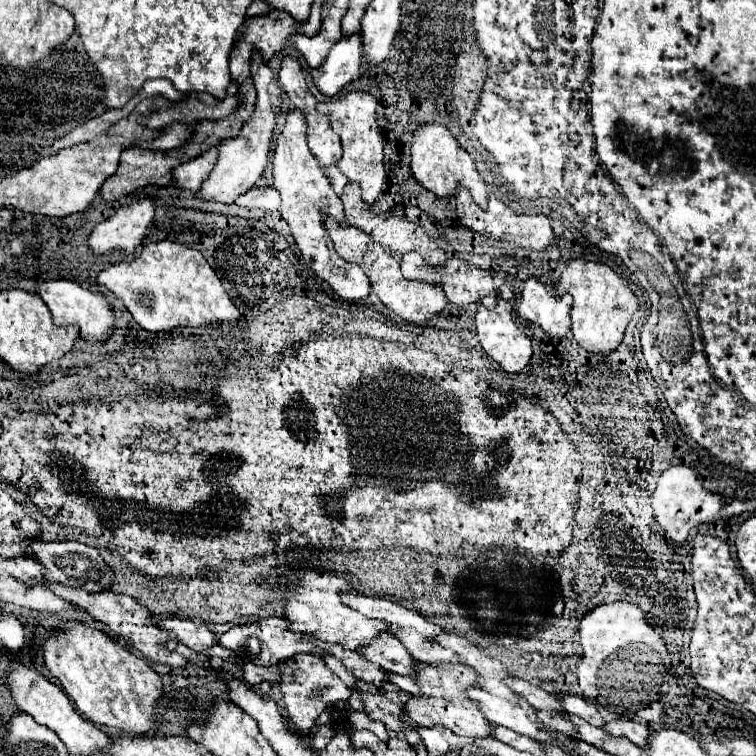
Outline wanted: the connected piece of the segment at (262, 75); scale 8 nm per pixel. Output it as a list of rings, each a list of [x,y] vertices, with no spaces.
[[[258,56],[258,60],[252,60],[252,78],[254,78],[254,86],[258,92],[256,110],[254,110],[252,118],[248,122],[244,122],[244,130],[240,132],[240,138],[220,142],[216,166],[210,172],[208,180],[204,180],[204,184],[200,188],[204,200],[216,200],[216,202],[232,204],[240,194],[248,192],[258,182],[258,178],[262,176],[262,172],[268,164],[270,142],[274,136],[274,126],[276,126],[278,116],[282,112],[282,98],[286,92],[282,90],[276,72],[260,56]]]

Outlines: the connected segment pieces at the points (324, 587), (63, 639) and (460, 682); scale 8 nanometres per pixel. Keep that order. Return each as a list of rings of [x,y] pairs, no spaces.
[[[308,572],[308,574],[292,576],[292,578],[288,578],[288,582],[298,582],[298,588],[288,592],[288,598],[286,598],[286,618],[288,618],[292,630],[308,632],[308,634],[314,634],[318,640],[338,642],[348,648],[368,646],[376,636],[380,636],[384,632],[392,634],[390,626],[384,620],[370,620],[370,618],[358,614],[356,610],[348,608],[346,604],[342,604],[342,594],[346,594],[346,592],[358,594],[356,588],[348,580],[336,578],[330,574],[318,576],[316,572]]]
[[[66,622],[66,626],[54,628],[42,642],[42,652],[44,652],[44,664],[50,670],[50,674],[58,678],[58,682],[62,684],[64,692],[72,698],[78,712],[84,714],[88,720],[102,726],[122,728],[124,732],[132,734],[144,734],[150,728],[154,728],[154,704],[162,694],[162,680],[158,672],[152,670],[144,658],[134,656],[130,650],[126,650],[120,642],[116,642],[108,634],[90,628],[82,622]]]
[[[418,662],[416,680],[420,682],[422,698],[412,698],[406,706],[406,714],[412,722],[424,728],[444,726],[450,728],[458,736],[472,736],[472,738],[490,738],[494,736],[494,724],[482,714],[476,702],[466,698],[466,690],[478,684],[478,676],[466,664],[424,664]]]

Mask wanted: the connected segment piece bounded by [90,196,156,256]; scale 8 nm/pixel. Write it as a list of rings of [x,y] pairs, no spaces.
[[[138,196],[128,206],[116,210],[116,214],[94,228],[90,234],[90,248],[96,256],[120,248],[134,252],[142,242],[142,236],[154,220],[156,204],[150,196]]]

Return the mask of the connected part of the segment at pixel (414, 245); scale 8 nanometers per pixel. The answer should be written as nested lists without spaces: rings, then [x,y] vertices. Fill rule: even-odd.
[[[350,182],[350,184],[344,188],[344,192],[340,194],[340,200],[342,200],[342,204],[344,204],[346,222],[352,224],[352,226],[356,226],[356,228],[360,228],[360,230],[364,230],[364,232],[368,232],[372,238],[376,238],[376,242],[388,246],[390,252],[394,252],[394,254],[404,254],[404,252],[408,252],[408,250],[420,250],[420,254],[424,254],[424,258],[426,258],[428,264],[432,264],[432,266],[436,266],[436,264],[440,264],[440,262],[446,262],[446,258],[448,258],[446,252],[444,252],[436,242],[432,242],[430,234],[426,232],[426,228],[424,228],[422,224],[412,222],[412,220],[408,220],[406,216],[398,216],[398,214],[394,214],[394,212],[390,212],[390,214],[374,214],[374,212],[370,212],[370,208],[362,202],[360,186],[358,186],[356,182]]]

